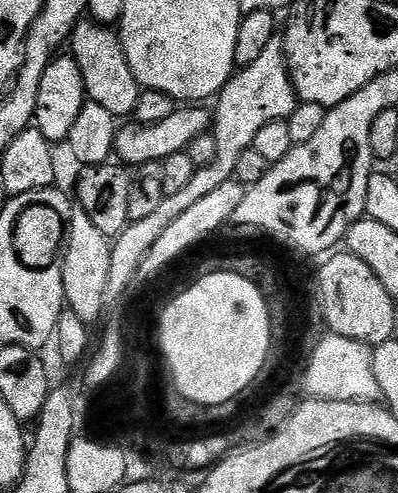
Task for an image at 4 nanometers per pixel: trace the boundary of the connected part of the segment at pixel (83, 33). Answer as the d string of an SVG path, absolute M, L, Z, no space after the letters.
M90 17L80 19L71 31L69 54L77 61L77 69L81 69L90 102L102 105L116 117L136 114L141 88L137 77L133 77L133 69L129 69L129 61L123 55L123 42L110 26L96 23Z

